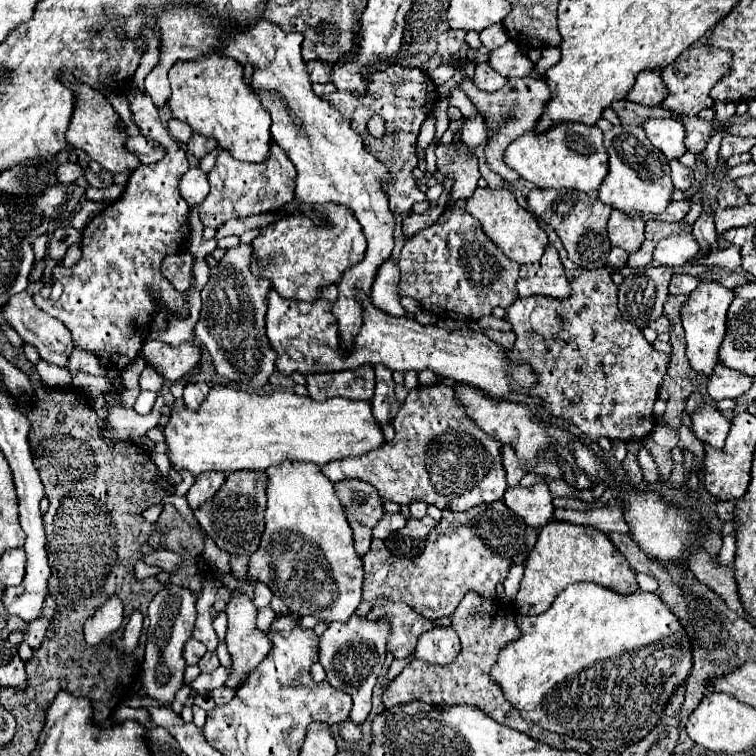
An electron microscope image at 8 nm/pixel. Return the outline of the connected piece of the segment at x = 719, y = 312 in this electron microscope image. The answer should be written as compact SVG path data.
M701 280L695 292L691 292L681 308L681 322L685 330L685 340L687 340L687 358L693 370L709 376L719 362L717 350L719 344L725 336L725 316L727 308L733 302L733 290L721 286L717 280Z

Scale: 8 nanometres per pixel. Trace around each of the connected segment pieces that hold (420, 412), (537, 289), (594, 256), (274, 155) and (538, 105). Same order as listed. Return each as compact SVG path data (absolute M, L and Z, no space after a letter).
M433 384L433 386L413 388L407 394L401 410L397 412L393 426L395 426L395 438L391 442L385 442L385 446L369 452L365 458L343 458L341 462L329 462L329 466L323 466L321 472L331 482L339 482L345 478L365 480L379 490L381 498L397 502L401 506L407 506L415 500L423 500L443 510L449 508L453 512L463 512L471 506L477 506L483 502L495 502L503 498L507 482L505 482L505 470L499 456L501 444L495 442L485 432L481 432L477 424L473 424L473 420L465 414L465 410L453 400L451 386Z
M547 246L541 260L521 266L519 280L517 280L519 296L543 294L553 298L567 298L571 294L569 278L565 276L565 268L559 260L555 246Z
M533 188L527 194L527 204L537 218L541 218L545 224L555 228L555 232L559 234L569 258L577 266L593 270L593 268L601 268L607 264L607 254L611 250L611 242L607 238L607 220L609 220L609 214L613 208L605 206L599 200L597 190L593 190L589 194L581 194L579 190Z
M275 142L269 150L269 158L263 164L261 162L259 164L237 162L231 154L225 154L225 150L221 150L213 170L209 172L211 192L199 206L203 226L219 228L221 224L225 224L231 218L243 218L243 216L281 210L287 202L291 202L295 198L295 194L293 194L295 176L297 176L297 170L295 170L293 162L289 162L285 150L281 150Z
M463 76L463 80L457 82L459 90L463 90L467 94L467 98L473 102L473 106L479 110L479 114L485 118L485 126L487 126L487 146L485 146L485 158L487 158L487 166L499 174L503 180L507 182L515 182L519 180L519 174L515 170L511 170L505 162L503 162L503 152L507 148L507 144L511 140L515 140L517 136L521 136L527 130L533 130L537 120L543 114L545 104L551 98L549 86L543 80L537 78L509 78L507 86L503 90L497 90L493 94L485 92L485 90L477 90L477 86L473 86L473 80L469 76Z

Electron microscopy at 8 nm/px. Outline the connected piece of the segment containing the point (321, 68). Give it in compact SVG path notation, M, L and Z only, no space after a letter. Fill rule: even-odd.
M311 60L309 64L307 64L307 72L309 72L309 78L311 78L311 82L321 82L321 84L325 84L325 82L329 82L331 78L331 66L329 64L325 64L325 62L321 62L321 60Z

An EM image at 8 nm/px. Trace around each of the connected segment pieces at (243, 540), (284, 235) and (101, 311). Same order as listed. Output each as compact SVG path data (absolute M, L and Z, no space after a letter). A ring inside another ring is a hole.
M231 472L221 490L213 498L209 498L199 510L195 510L195 518L199 520L201 528L215 540L221 550L229 554L251 554L257 550L265 528L265 482L265 472Z
M325 204L325 214L329 214L329 222L333 222L333 226L313 226L309 218L295 212L263 228L253 240L255 258L251 272L271 280L271 288L275 288L283 298L313 302L319 296L319 288L337 282L349 266L363 260L367 248L365 234L361 234L361 226L357 226L357 218L353 218L345 206Z
M129 92L127 98L141 134L163 144L167 154L155 164L133 170L123 196L91 218L83 228L81 260L73 268L53 268L51 278L63 284L61 298L55 302L41 298L41 294L33 296L43 312L67 326L77 348L95 354L103 368L119 370L125 370L139 356L157 306L173 308L173 314L185 312L185 298L173 290L169 280L161 274L161 262L167 254L187 252L191 240L189 204L179 194L179 182L189 170L187 154L181 144L167 134L167 128L159 120L157 106L153 106L147 94Z

